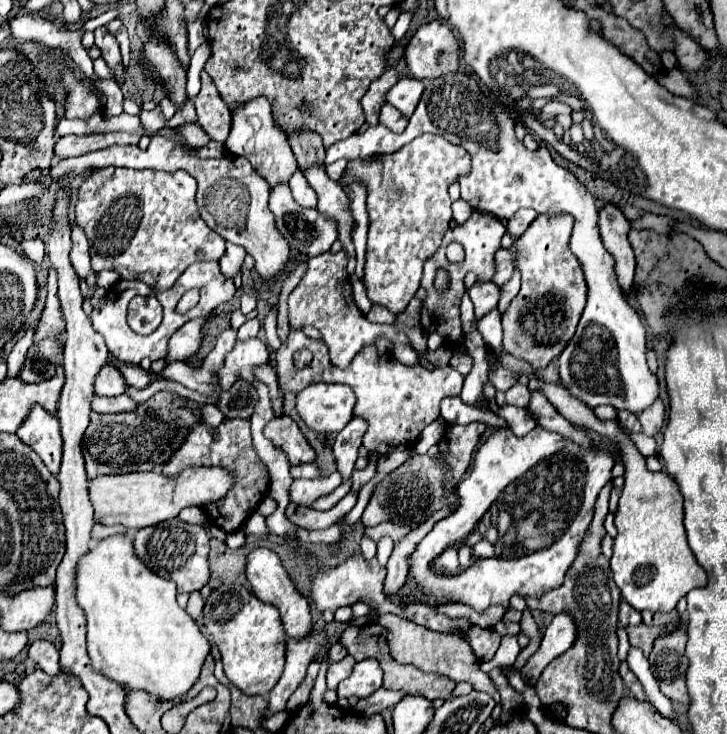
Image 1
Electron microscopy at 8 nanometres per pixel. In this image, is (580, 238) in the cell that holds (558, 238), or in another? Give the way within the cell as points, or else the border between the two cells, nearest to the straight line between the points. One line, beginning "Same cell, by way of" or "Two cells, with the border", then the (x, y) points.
Two cells, with the border (538, 214), (546, 215), (549, 219), (559, 215), (570, 215), (573, 218), (569, 249), (573, 252), (573, 255), (577, 256), (583, 268), (587, 293)

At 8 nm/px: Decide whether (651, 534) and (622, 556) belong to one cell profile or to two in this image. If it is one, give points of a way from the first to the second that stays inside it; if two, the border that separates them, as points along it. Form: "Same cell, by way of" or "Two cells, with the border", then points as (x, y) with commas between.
Same cell, by way of (623, 552)

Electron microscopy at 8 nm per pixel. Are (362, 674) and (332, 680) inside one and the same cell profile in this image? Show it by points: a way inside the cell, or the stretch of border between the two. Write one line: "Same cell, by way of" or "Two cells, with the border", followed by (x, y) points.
Two cells, with the border (337, 690), (339, 683), (347, 679), (347, 677), (353, 672), (356, 662)

